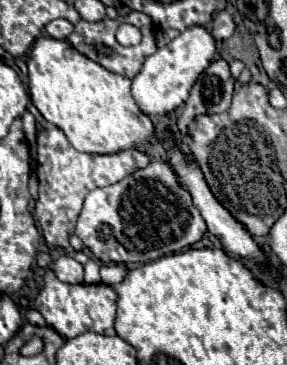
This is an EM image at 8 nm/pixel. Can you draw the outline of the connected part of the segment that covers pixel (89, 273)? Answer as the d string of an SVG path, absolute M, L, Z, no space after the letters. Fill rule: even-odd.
M89 259L84 265L84 270L85 284L98 284L101 282L100 266L95 260Z

